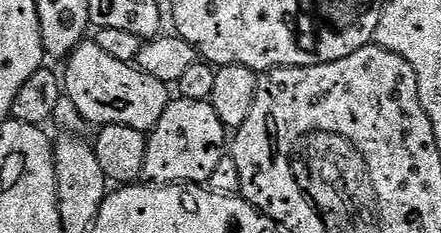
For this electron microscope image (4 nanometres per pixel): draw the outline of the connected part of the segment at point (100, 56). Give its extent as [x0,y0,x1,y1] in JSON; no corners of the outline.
[61,41,169,133]

